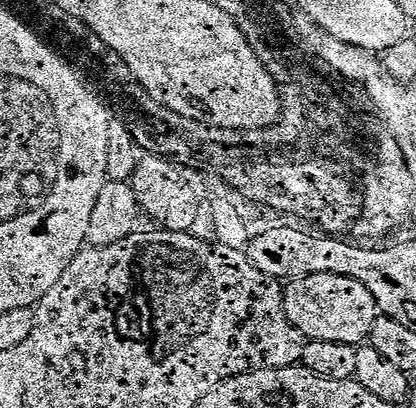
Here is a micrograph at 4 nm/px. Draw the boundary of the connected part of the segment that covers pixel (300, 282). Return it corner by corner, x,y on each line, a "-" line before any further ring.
315,273
294,279
284,288
283,294
291,325
309,341
333,341
357,347
370,338
379,316
377,302
367,285
359,285
359,281
335,273

